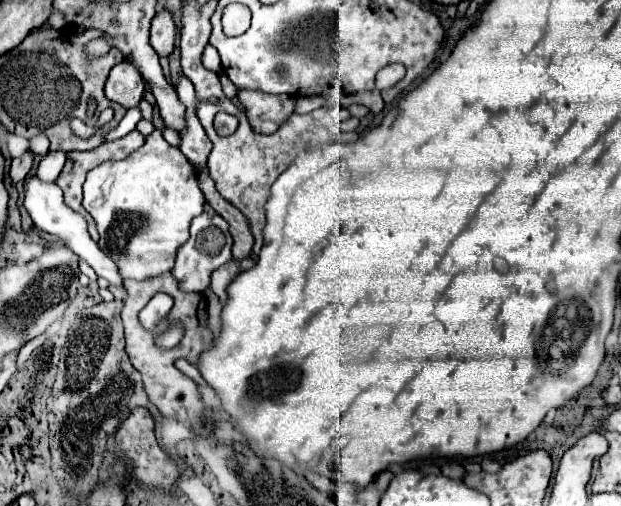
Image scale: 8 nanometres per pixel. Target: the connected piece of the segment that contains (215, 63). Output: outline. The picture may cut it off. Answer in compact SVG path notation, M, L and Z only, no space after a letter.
M206 45L204 53L202 53L202 65L204 65L208 71L214 71L214 73L220 73L220 71L222 71L220 55L218 55L218 51L216 51L212 45Z

